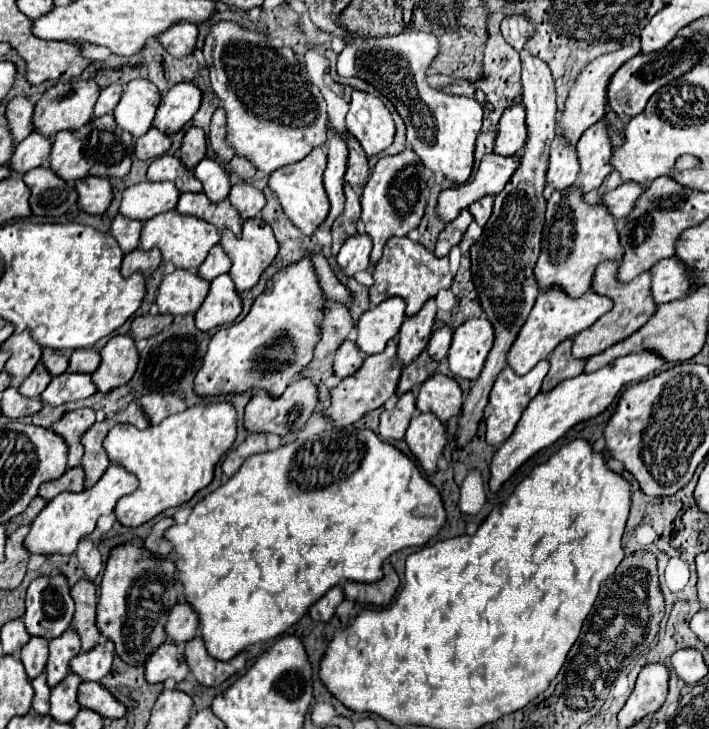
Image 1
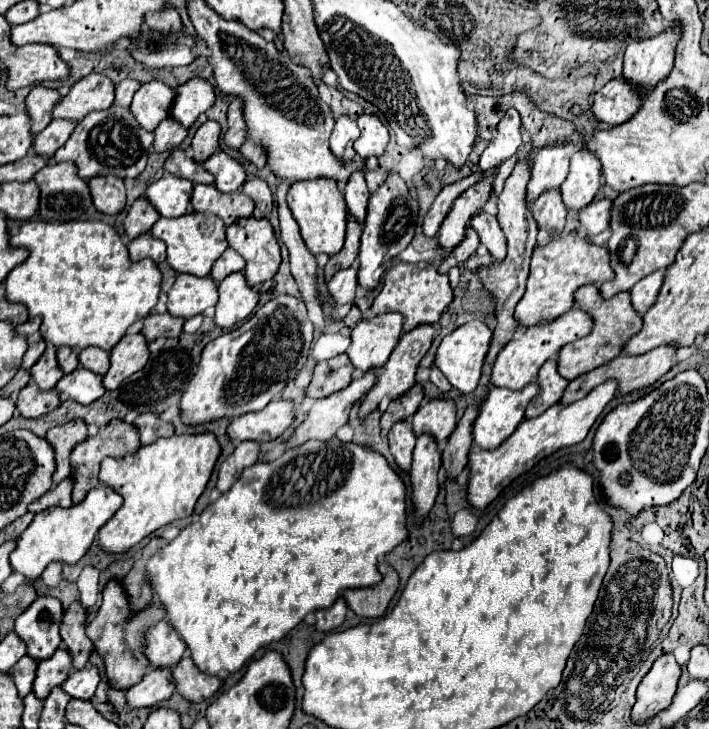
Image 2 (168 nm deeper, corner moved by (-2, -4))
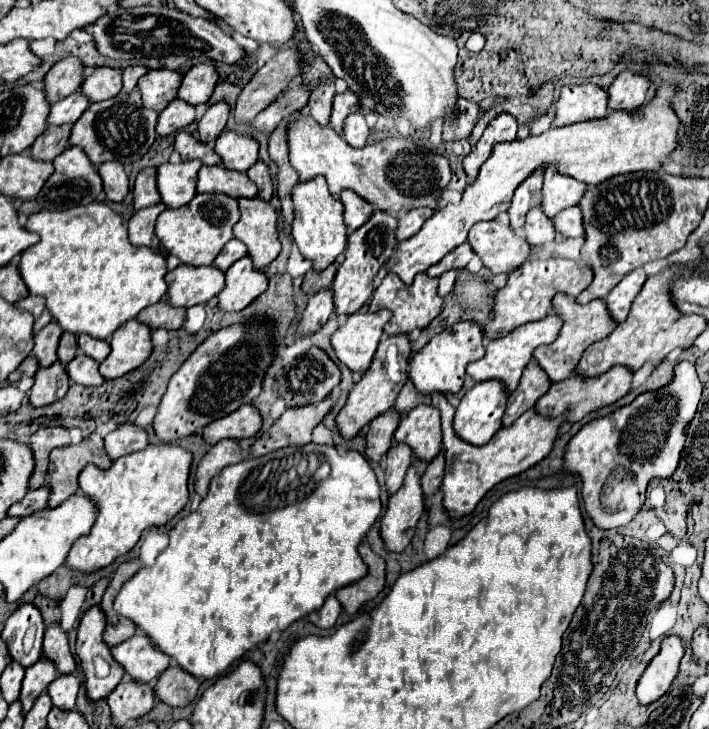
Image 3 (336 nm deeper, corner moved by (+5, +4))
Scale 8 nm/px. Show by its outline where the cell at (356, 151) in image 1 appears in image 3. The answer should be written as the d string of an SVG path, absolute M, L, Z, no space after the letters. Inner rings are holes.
M344 190L340 192L340 200L344 204L344 222L350 228L360 228L360 224L364 224L368 216L372 216L372 204L368 204L362 196L356 196L356 192Z

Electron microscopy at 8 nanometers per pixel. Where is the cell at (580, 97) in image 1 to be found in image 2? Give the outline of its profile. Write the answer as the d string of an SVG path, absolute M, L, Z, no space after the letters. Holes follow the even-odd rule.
M557 144L553 148L541 148L533 154L531 178L527 184L527 208L547 190L557 190L567 178L569 158L579 150L577 144Z

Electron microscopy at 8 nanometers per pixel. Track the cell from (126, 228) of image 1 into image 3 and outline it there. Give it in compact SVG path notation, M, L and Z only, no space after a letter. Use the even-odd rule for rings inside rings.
M146 168L136 176L134 182L134 210L142 210L160 202L160 194L156 190L156 168Z

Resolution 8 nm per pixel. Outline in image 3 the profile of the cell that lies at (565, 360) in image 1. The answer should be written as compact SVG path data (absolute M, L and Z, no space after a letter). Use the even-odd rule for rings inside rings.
M530 360L518 388L508 398L508 408L506 408L506 414L504 414L504 420L502 420L504 426L510 426L520 414L534 408L538 398L548 392L550 384L552 382L550 382L548 374L540 368L540 364Z

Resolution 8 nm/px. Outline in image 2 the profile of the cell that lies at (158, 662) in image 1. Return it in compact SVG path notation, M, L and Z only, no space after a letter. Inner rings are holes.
M153 668L143 680L127 690L127 706L129 708L151 708L163 700L169 700L175 692L175 682L169 668Z

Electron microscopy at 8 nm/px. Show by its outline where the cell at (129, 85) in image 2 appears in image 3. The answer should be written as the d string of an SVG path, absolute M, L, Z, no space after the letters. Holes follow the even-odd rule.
M128 66L122 74L124 80L124 92L132 92L140 80L140 76L144 76L148 70L144 66Z

